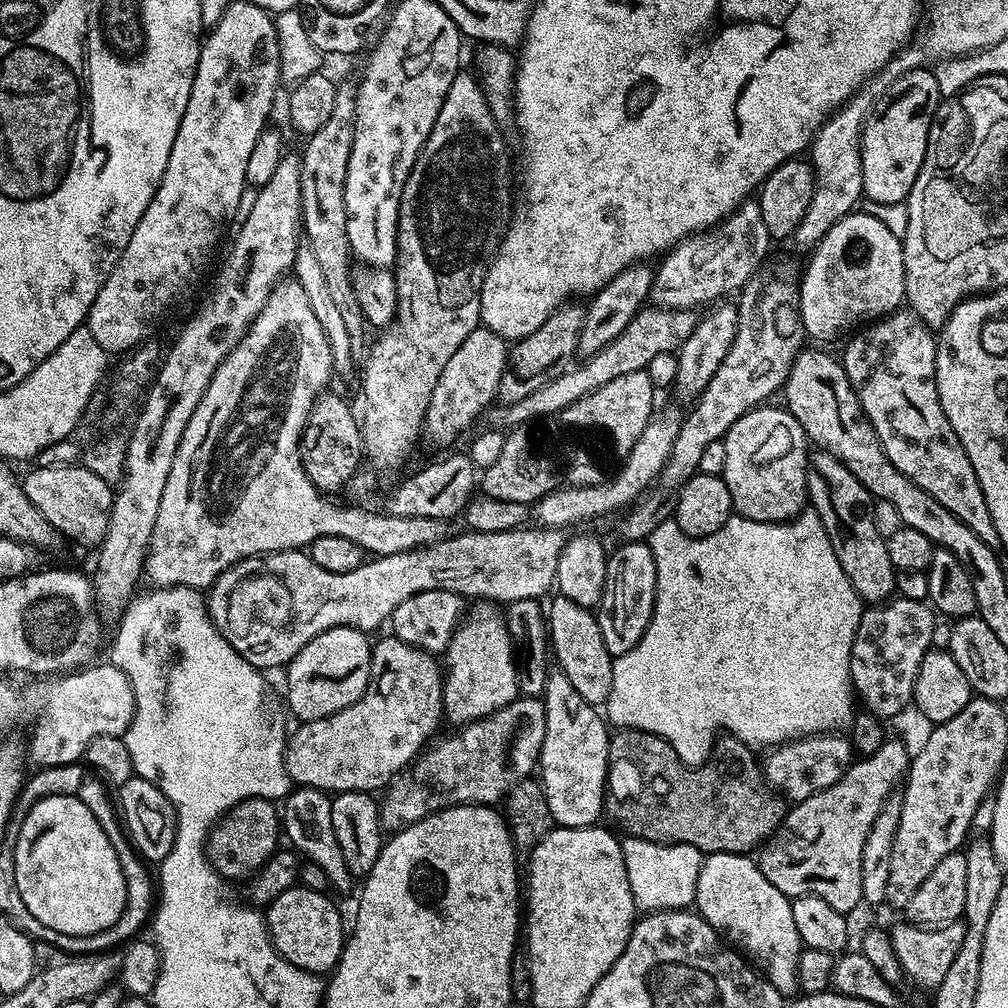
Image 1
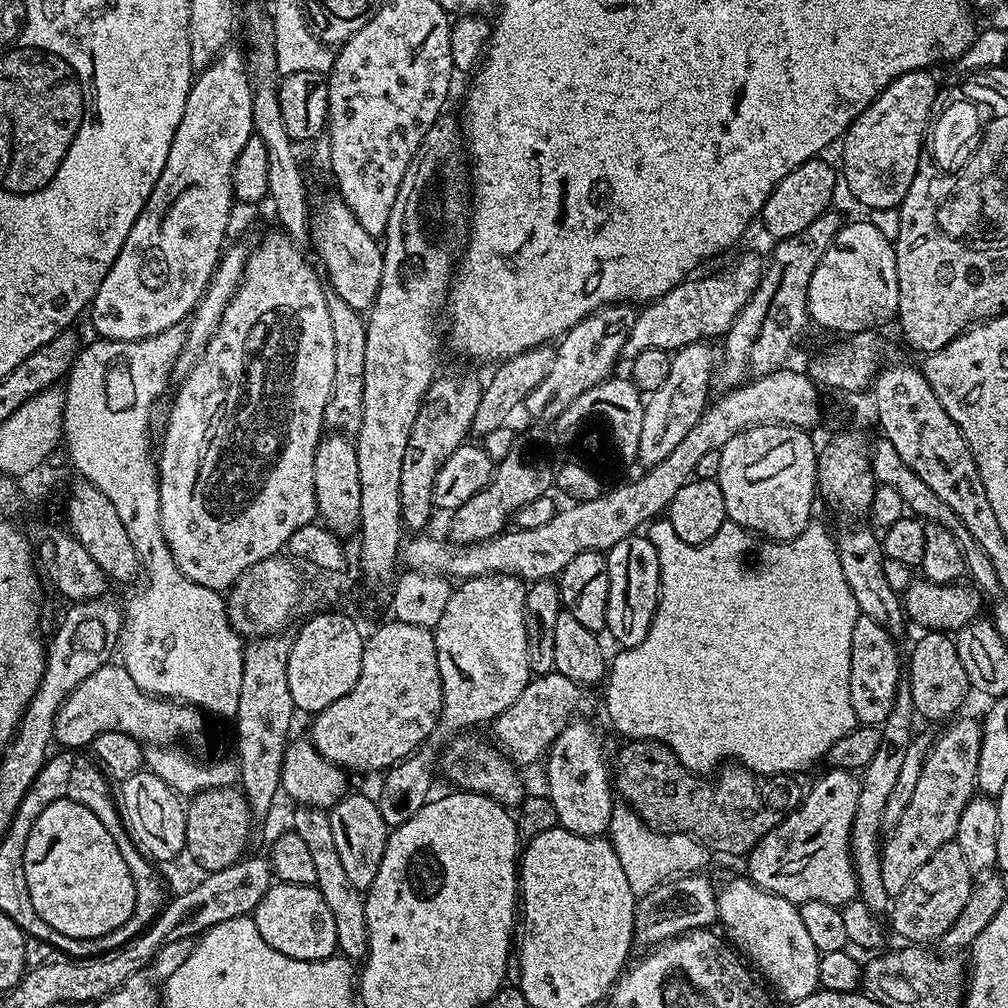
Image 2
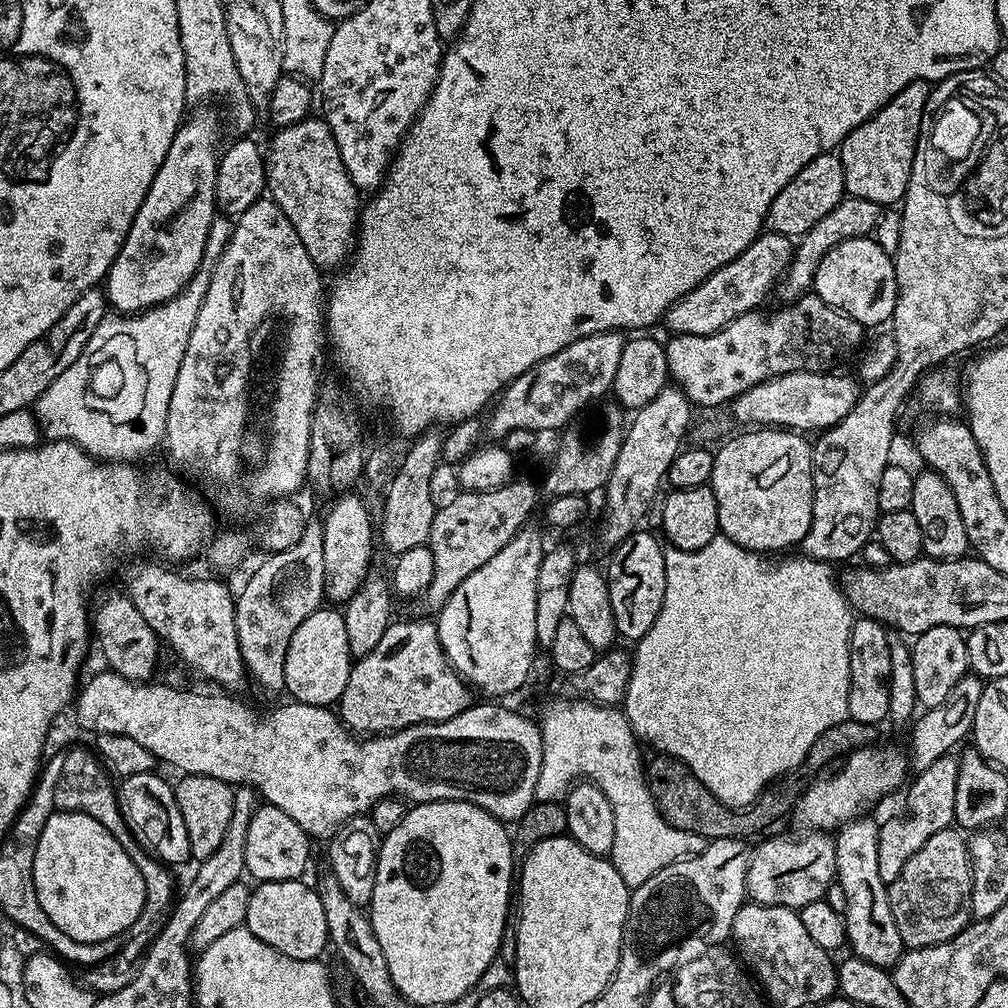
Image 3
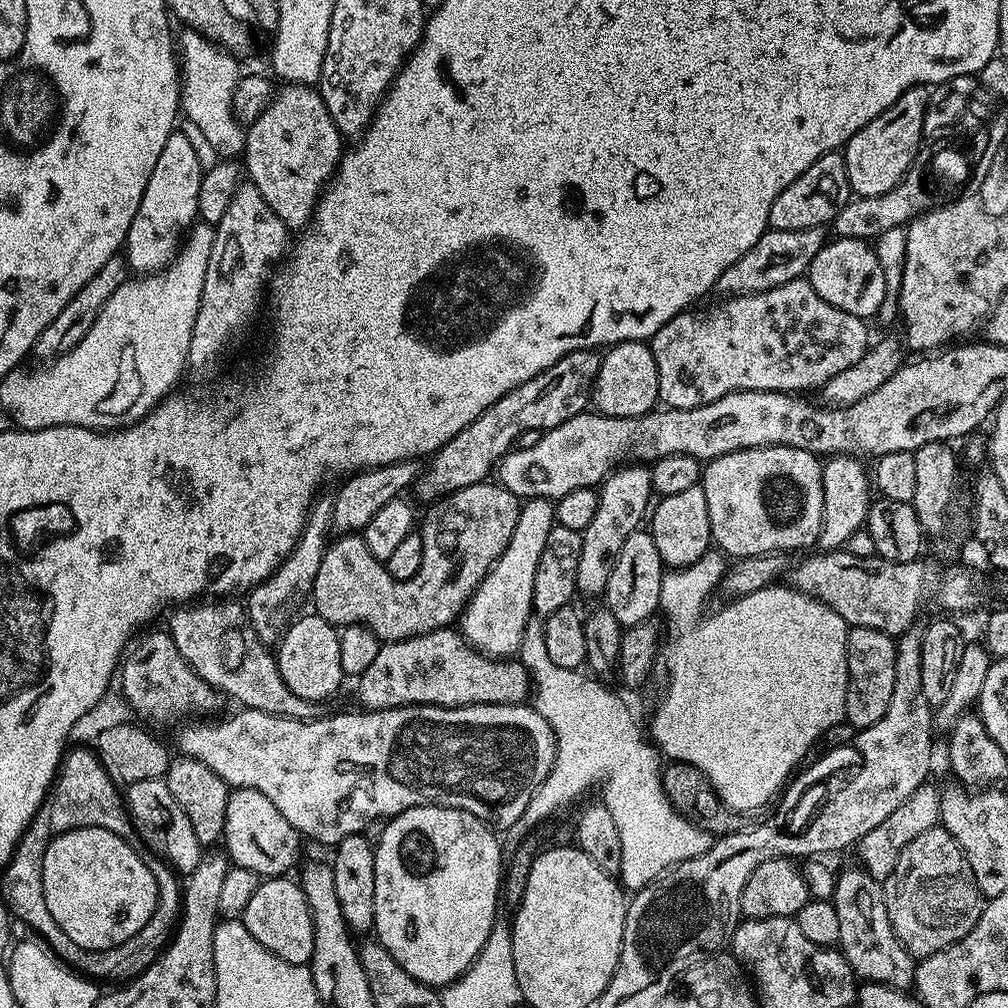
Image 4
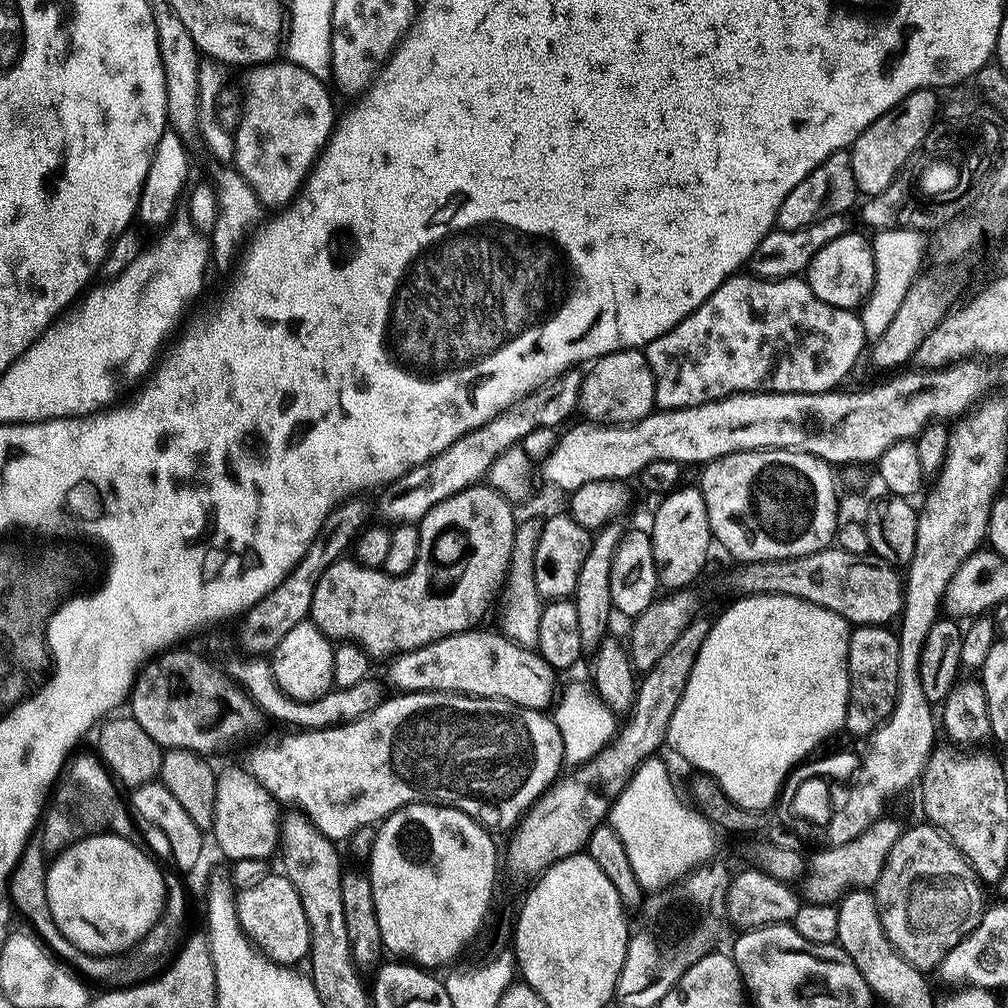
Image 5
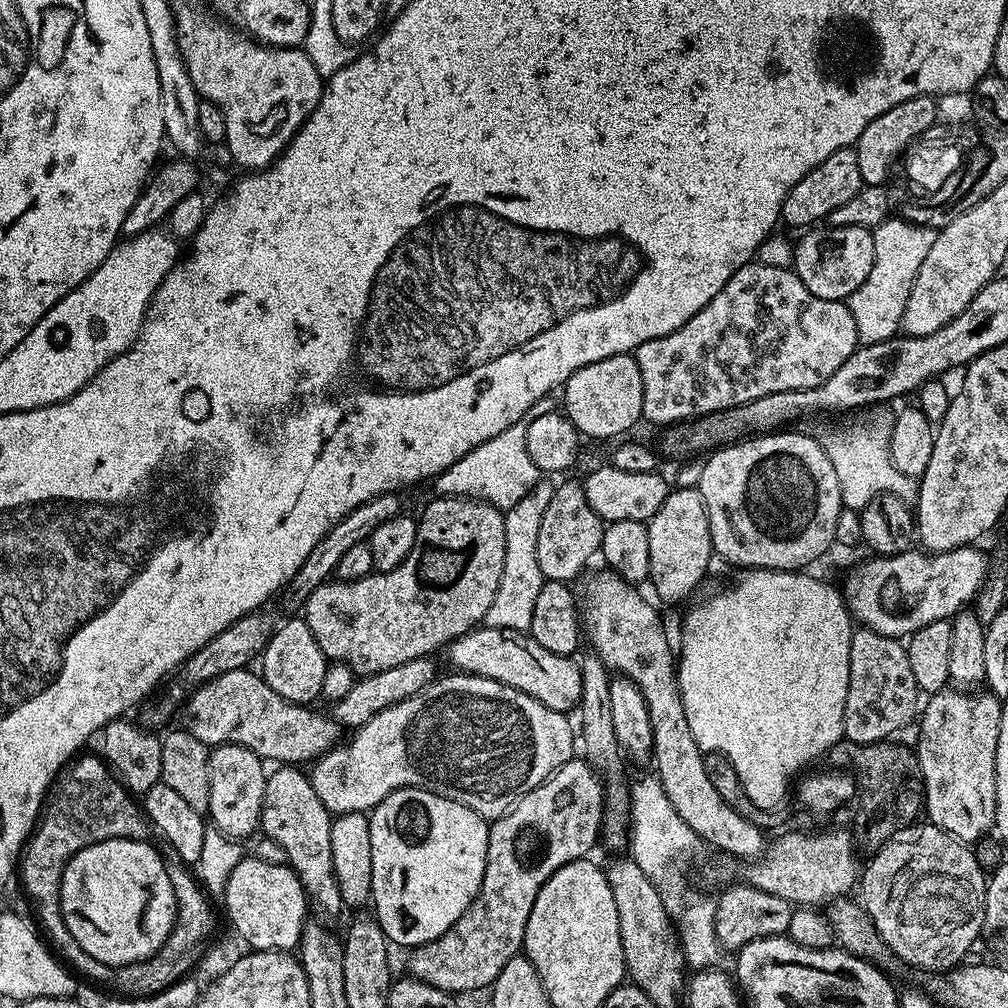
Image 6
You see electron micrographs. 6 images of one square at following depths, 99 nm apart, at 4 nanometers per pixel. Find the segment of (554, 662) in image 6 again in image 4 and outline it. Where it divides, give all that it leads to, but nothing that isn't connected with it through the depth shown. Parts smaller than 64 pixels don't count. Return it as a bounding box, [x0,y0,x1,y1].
[355,627,530,709]

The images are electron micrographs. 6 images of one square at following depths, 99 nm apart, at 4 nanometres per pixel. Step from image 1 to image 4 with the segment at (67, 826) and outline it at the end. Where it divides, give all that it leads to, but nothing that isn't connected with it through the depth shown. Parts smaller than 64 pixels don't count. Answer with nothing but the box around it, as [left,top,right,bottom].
[42,828,160,952]

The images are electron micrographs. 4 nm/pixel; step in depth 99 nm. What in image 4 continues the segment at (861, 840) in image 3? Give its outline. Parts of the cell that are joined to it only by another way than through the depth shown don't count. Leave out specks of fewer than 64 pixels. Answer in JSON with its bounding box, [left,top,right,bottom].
[831,867,917,989]

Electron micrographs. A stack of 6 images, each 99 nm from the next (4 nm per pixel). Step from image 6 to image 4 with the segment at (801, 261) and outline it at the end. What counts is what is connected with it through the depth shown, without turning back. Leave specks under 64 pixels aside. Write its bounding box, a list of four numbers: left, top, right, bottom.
[806,239,889,318]

